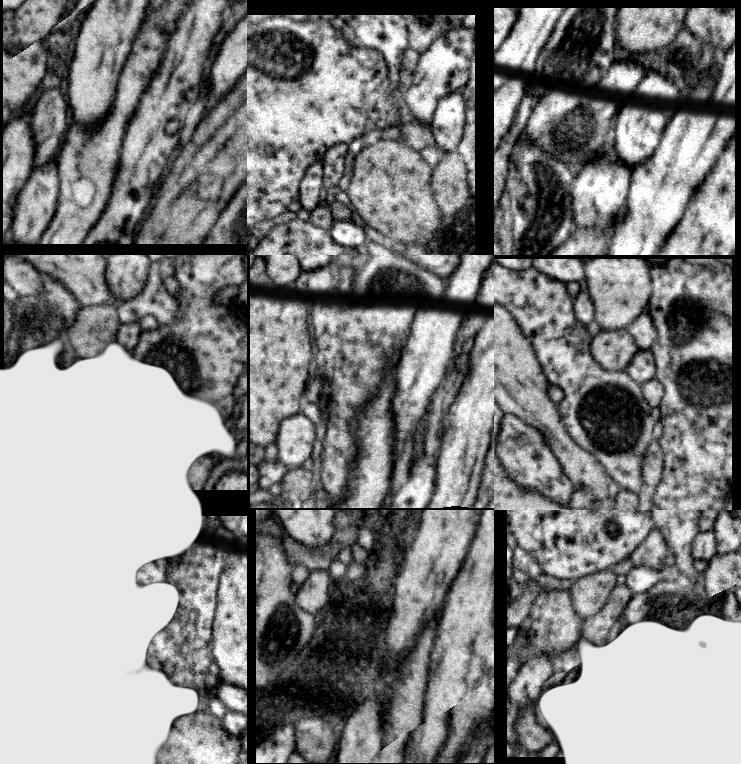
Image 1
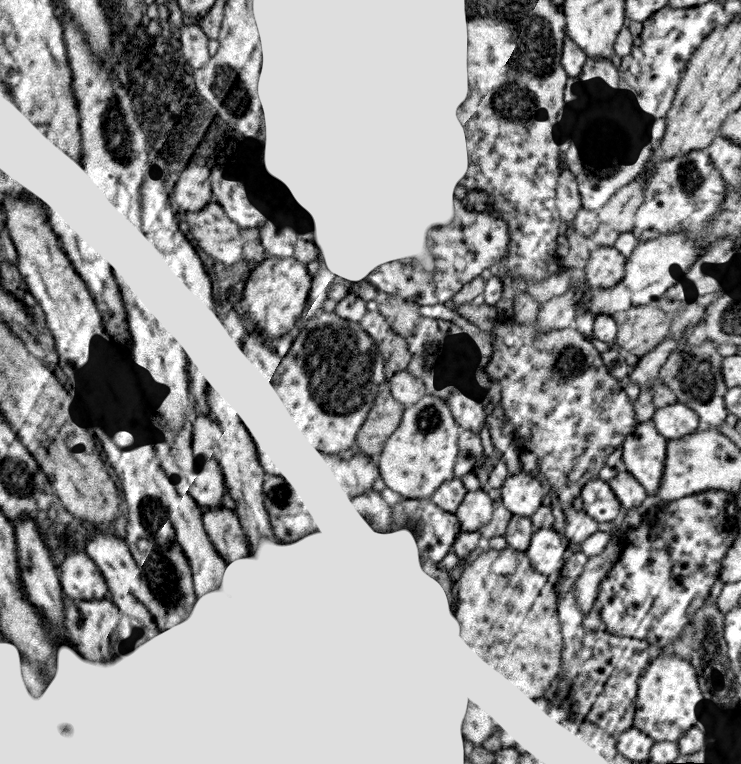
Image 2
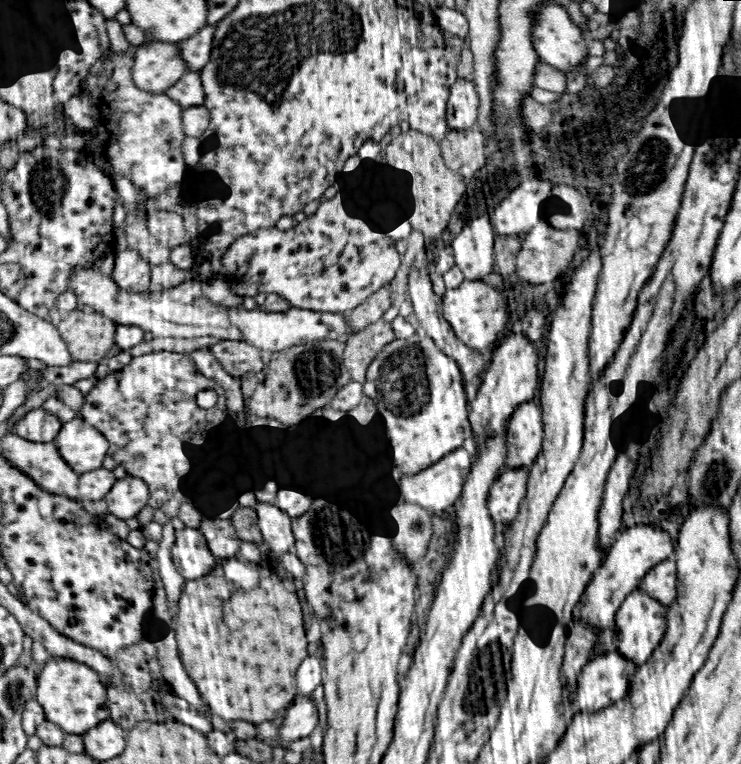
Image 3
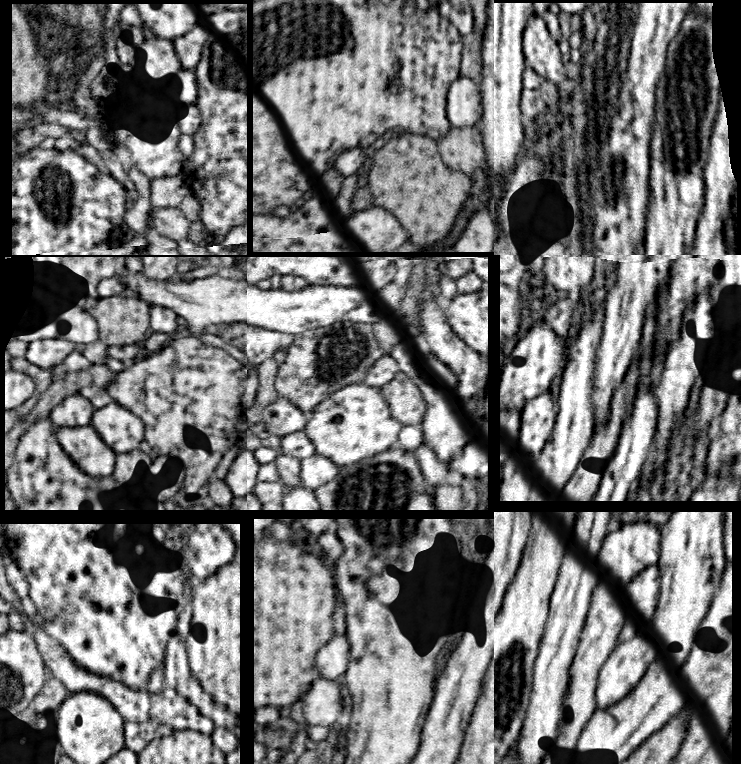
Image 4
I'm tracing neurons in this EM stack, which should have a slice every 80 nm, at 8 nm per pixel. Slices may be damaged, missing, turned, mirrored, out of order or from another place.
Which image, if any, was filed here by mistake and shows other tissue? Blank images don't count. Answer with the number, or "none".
none

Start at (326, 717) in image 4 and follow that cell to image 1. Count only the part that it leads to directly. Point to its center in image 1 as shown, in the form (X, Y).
(295, 440)

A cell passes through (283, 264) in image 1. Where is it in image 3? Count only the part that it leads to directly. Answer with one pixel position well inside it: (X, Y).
(274, 527)

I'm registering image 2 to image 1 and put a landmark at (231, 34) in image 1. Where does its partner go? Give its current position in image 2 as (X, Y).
(25, 301)

